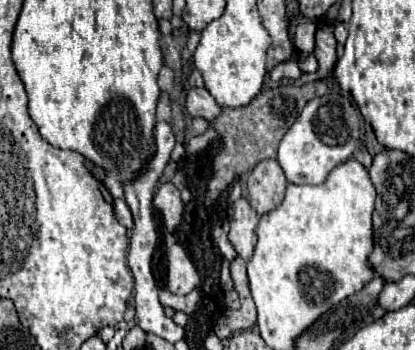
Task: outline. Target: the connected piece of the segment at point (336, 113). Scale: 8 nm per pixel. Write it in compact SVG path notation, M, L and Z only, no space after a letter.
M331 92L321 98L313 98L297 122L287 130L279 144L277 162L281 164L285 178L291 184L323 184L327 174L351 158L359 142L359 114L351 100Z

